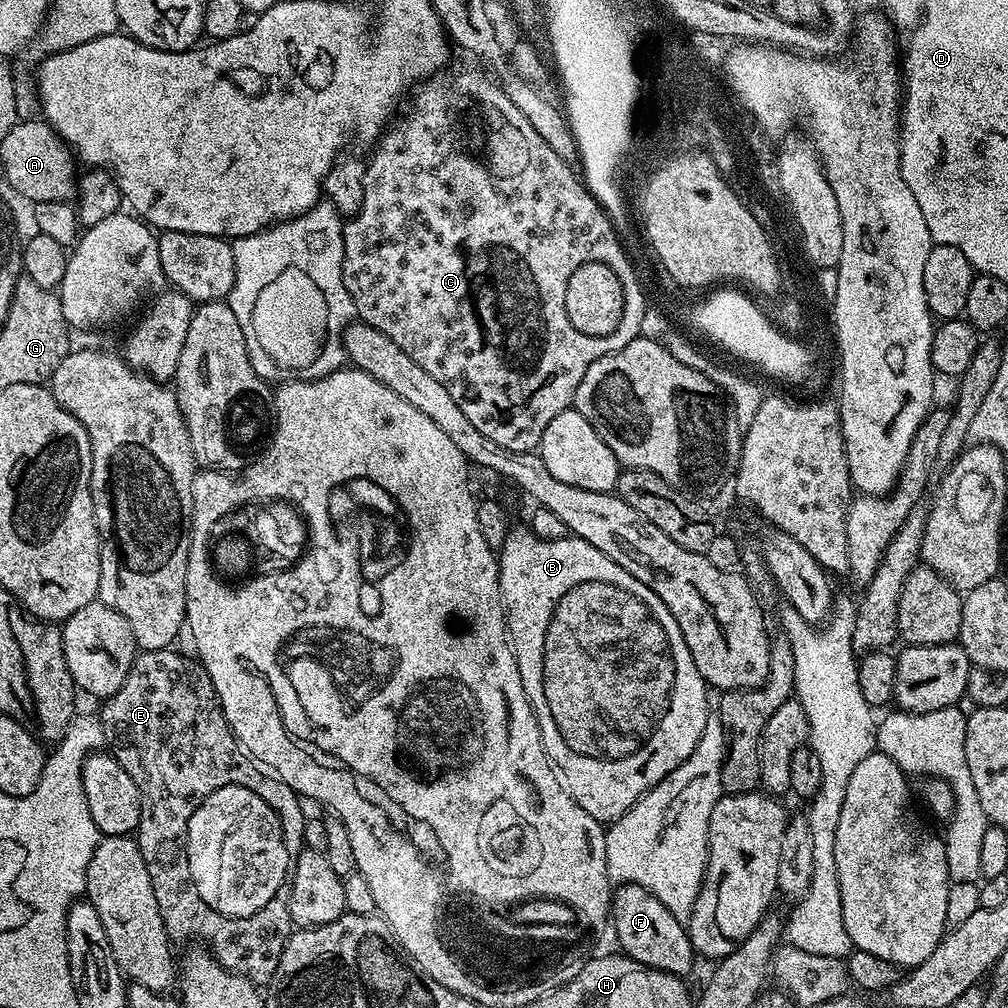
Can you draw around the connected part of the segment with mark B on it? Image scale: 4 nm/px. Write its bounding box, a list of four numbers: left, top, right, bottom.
[498,527,710,826]

